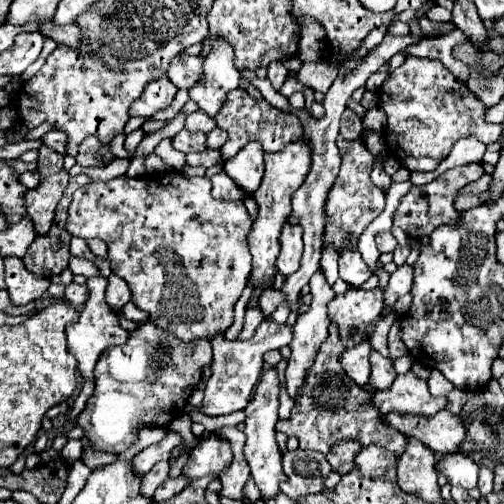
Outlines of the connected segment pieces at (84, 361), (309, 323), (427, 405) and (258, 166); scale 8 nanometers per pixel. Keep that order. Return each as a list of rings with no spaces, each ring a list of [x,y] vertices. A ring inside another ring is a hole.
[[[91,277],[91,279],[87,279],[87,287],[89,287],[89,301],[83,307],[79,321],[71,323],[67,327],[67,349],[77,359],[77,369],[83,375],[83,379],[93,381],[95,379],[93,369],[95,369],[99,355],[103,351],[107,351],[109,347],[123,345],[129,339],[129,333],[119,325],[119,319],[109,311],[109,305],[105,303],[107,279],[105,277]]]
[[[317,271],[313,277],[311,277],[311,305],[309,305],[309,311],[307,313],[301,313],[297,317],[297,323],[293,325],[293,341],[289,343],[291,347],[291,357],[287,361],[287,369],[285,369],[285,389],[289,393],[289,397],[295,401],[299,395],[301,395],[301,385],[303,385],[303,379],[307,375],[307,369],[313,365],[313,359],[317,355],[317,347],[321,347],[321,341],[325,341],[325,335],[327,335],[327,327],[331,323],[329,315],[327,315],[327,303],[335,297],[331,285],[327,285],[325,281],[325,275],[323,271]]]
[[[413,371],[397,375],[391,387],[371,393],[371,405],[387,415],[391,411],[399,413],[417,413],[417,415],[435,415],[445,409],[447,399],[435,397],[429,393],[427,383],[419,379]]]
[[[247,143],[233,159],[223,165],[223,171],[251,197],[263,179],[263,151],[259,143]]]

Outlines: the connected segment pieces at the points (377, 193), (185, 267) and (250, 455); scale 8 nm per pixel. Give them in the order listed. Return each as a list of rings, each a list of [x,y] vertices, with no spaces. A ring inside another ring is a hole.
[[[337,137],[337,147],[341,151],[341,171],[329,189],[327,201],[325,201],[325,235],[323,235],[323,249],[333,245],[335,251],[341,251],[343,247],[357,249],[359,235],[363,229],[385,209],[385,195],[379,187],[375,187],[369,179],[373,171],[373,155],[365,147],[361,139],[347,141],[343,137]]]
[[[177,171],[141,177],[115,177],[111,181],[91,181],[73,193],[65,231],[73,237],[99,237],[107,243],[109,265],[115,275],[127,281],[131,301],[149,313],[149,321],[159,329],[189,343],[209,339],[233,325],[233,307],[241,297],[251,273],[251,253],[247,235],[251,219],[243,201],[217,201],[209,191],[209,177],[185,177]]]
[[[269,367],[263,371],[263,375],[255,387],[253,399],[245,407],[245,413],[247,413],[247,419],[245,419],[245,435],[247,435],[245,457],[247,457],[247,463],[251,467],[251,475],[253,475],[263,497],[273,497],[279,491],[281,479],[285,479],[285,473],[281,471],[279,445],[275,441],[277,409],[279,409],[279,377],[277,377],[277,369]]]

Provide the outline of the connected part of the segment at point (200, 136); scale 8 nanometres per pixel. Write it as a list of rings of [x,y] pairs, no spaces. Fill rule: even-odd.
[[[181,129],[175,137],[171,137],[173,141],[173,147],[177,147],[177,151],[183,151],[183,153],[191,153],[191,151],[205,151],[205,133],[197,131],[187,131],[187,129]]]

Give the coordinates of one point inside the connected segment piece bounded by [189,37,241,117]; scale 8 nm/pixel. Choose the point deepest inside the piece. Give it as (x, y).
(219, 75)

